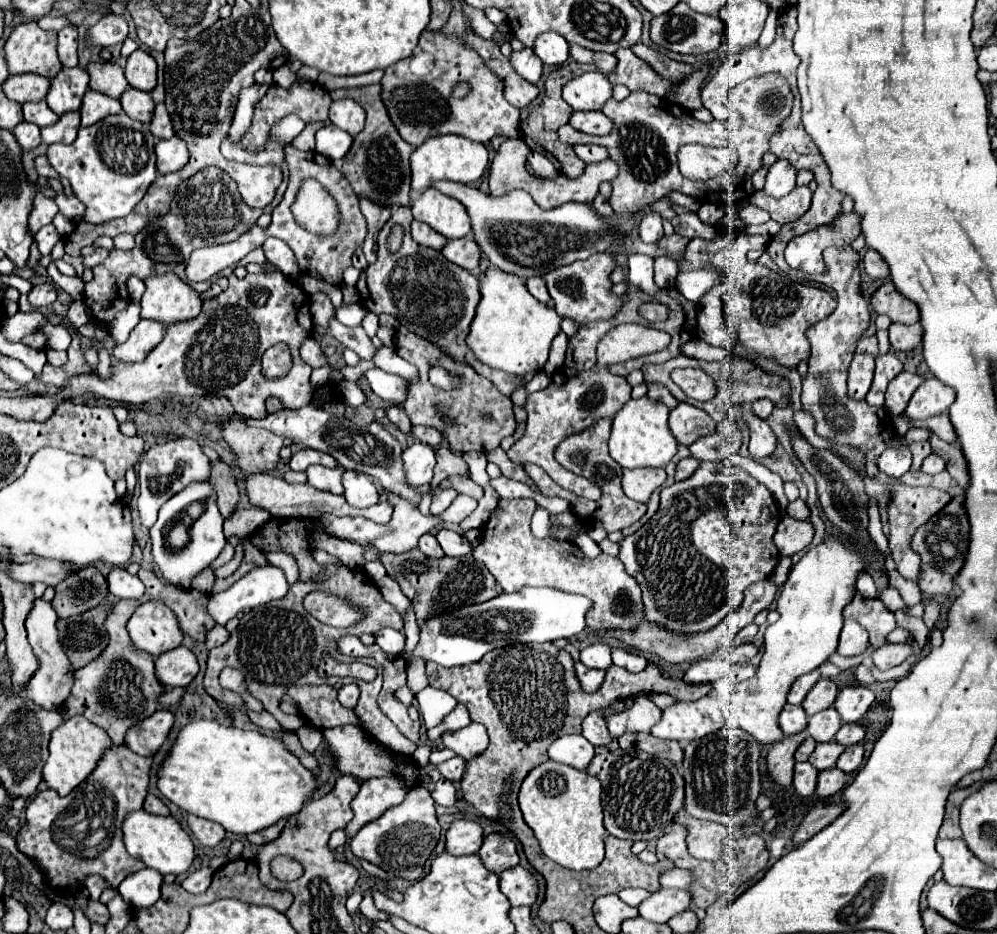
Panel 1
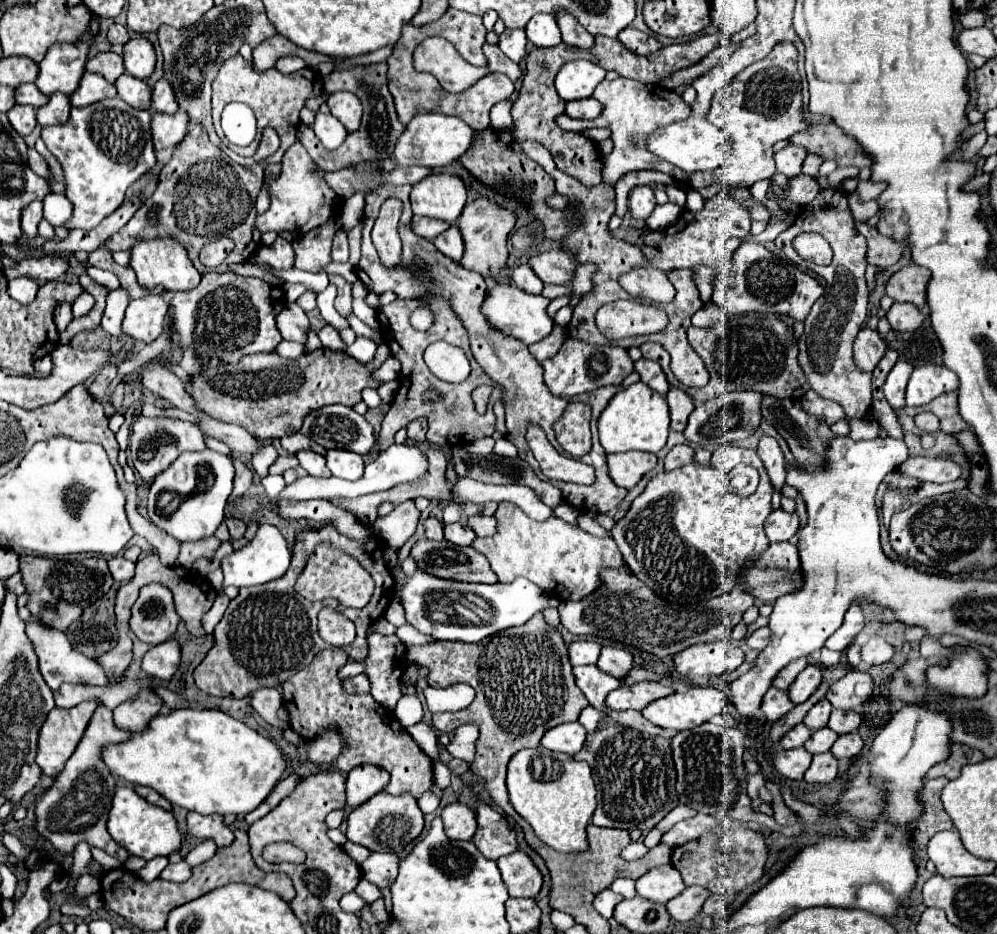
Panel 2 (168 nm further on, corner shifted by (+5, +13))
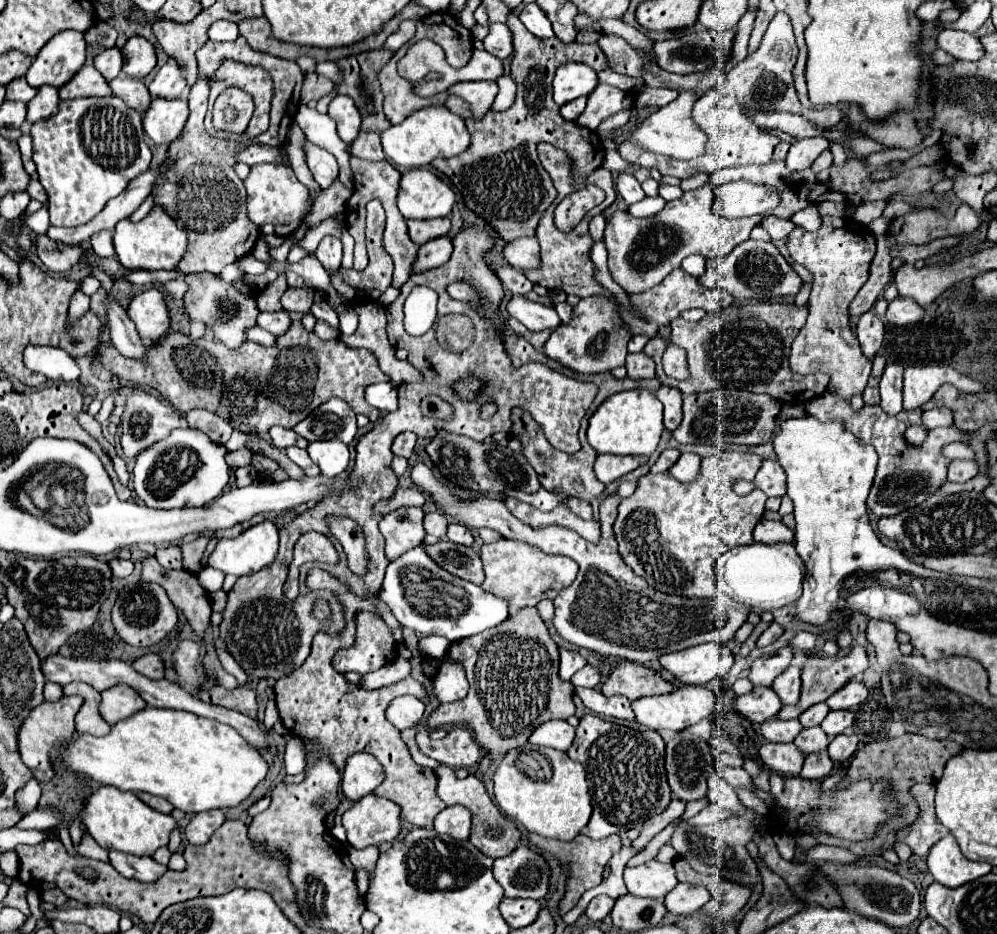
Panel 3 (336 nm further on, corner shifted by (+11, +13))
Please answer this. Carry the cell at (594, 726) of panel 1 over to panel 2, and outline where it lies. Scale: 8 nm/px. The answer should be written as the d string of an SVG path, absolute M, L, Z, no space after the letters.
M588 706L588 708L584 708L584 710L580 712L578 722L580 722L588 732L594 732L594 730L602 724L602 718L606 718L606 714L604 714L604 712L598 712L596 708Z

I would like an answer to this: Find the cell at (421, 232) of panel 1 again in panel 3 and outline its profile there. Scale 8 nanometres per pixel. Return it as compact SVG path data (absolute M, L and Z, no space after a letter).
M434 218L434 220L408 220L408 234L416 244L424 244L432 238L446 236L450 230L448 218Z

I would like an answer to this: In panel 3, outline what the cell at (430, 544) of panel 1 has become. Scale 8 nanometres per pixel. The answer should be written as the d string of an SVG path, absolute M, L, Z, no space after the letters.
M432 512L432 514L424 516L424 530L426 530L426 534L444 538L446 536L446 526L448 526L448 518L444 514L440 514L440 512Z

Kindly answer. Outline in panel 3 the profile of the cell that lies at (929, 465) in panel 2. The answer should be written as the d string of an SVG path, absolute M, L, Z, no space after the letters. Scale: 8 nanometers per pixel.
M952 460L948 466L948 482L966 482L978 474L974 460Z

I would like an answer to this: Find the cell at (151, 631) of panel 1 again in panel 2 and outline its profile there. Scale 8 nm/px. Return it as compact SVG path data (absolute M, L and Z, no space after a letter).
M162 584L142 586L138 600L132 606L130 630L148 644L160 644L172 638L180 622L174 610L172 592Z

